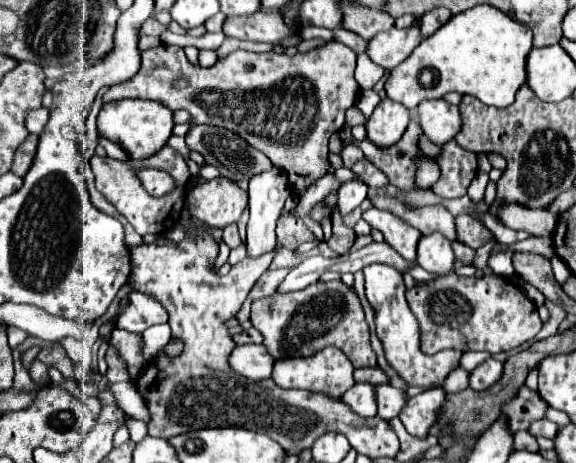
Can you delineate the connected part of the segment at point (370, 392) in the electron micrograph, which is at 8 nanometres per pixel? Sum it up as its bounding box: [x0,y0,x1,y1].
[343,384,377,416]

